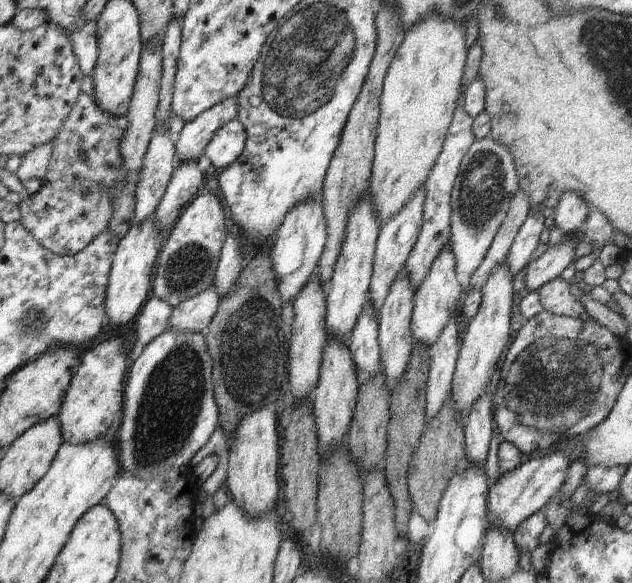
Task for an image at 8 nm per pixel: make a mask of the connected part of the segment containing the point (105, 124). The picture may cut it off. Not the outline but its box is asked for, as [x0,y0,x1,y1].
[18,92,127,256]

